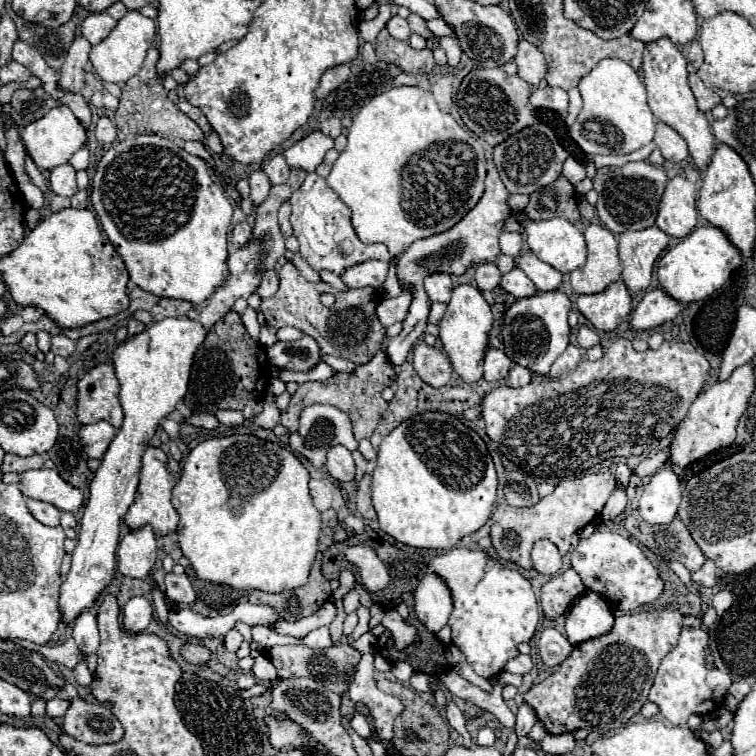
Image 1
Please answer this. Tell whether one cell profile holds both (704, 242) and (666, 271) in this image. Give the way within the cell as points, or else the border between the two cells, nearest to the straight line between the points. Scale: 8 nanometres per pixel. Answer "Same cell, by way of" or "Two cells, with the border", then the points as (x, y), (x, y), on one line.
Same cell, by way of (702, 237)

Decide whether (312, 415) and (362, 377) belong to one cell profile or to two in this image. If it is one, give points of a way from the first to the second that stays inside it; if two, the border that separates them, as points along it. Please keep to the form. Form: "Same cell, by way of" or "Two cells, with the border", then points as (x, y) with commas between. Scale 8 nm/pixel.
Two cells, with the border (289, 434), (298, 430), (300, 413), (307, 406), (324, 404), (336, 406), (351, 417), (354, 437), (358, 441)

